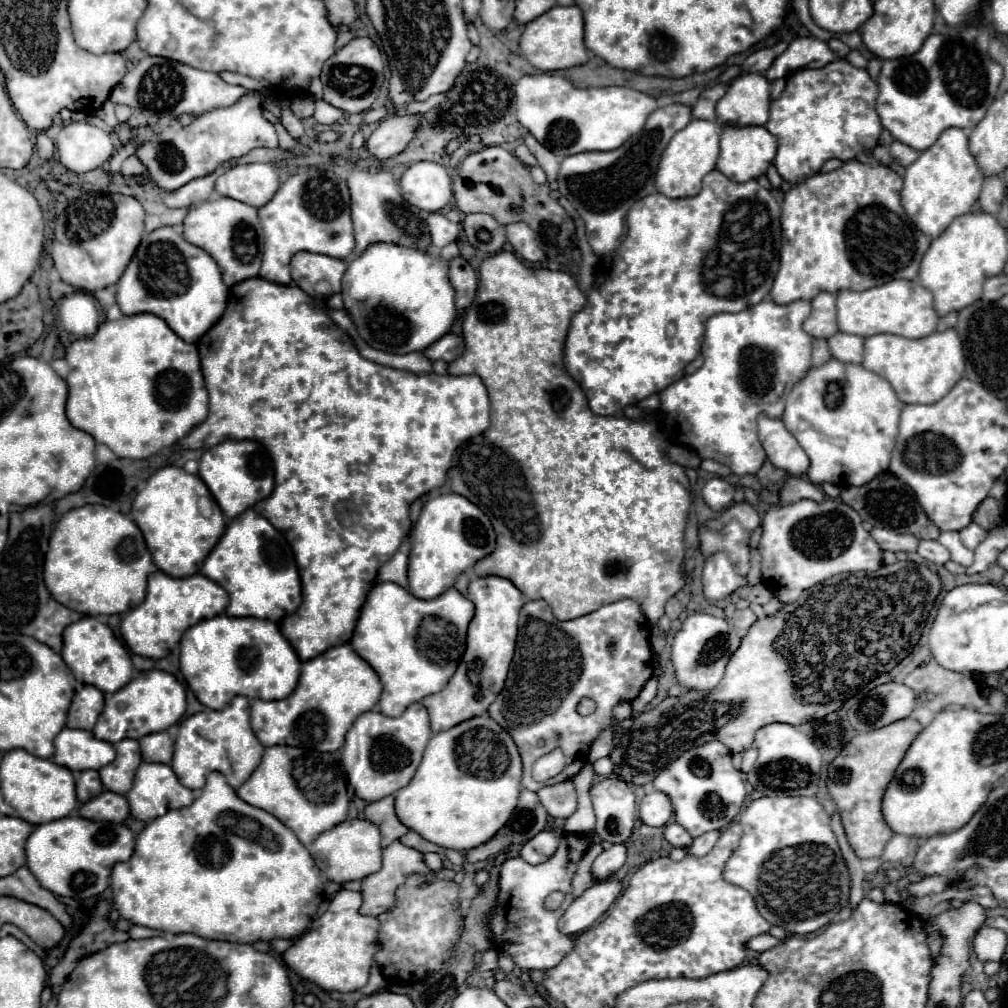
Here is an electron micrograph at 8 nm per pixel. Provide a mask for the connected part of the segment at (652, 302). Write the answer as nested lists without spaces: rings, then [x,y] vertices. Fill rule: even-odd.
[[[711,170],[705,176],[703,190],[697,196],[671,200],[671,198],[655,192],[655,194],[649,194],[647,198],[641,198],[639,202],[635,202],[635,206],[627,214],[627,236],[625,236],[625,240],[610,255],[611,262],[609,264],[604,263],[599,267],[599,271],[610,272],[605,274],[605,280],[601,285],[589,290],[588,295],[590,296],[587,297],[587,306],[583,310],[579,310],[579,314],[575,314],[575,318],[571,320],[567,342],[565,342],[565,352],[563,352],[563,370],[567,370],[567,374],[571,378],[575,378],[575,382],[579,382],[579,386],[587,394],[587,400],[589,400],[593,414],[597,414],[597,416],[621,416],[627,406],[633,406],[635,402],[639,402],[651,394],[657,394],[663,388],[667,388],[671,382],[677,382],[679,378],[683,378],[685,366],[691,360],[695,360],[695,356],[699,354],[699,348],[703,342],[703,328],[705,328],[707,318],[721,314],[721,312],[745,310],[747,306],[761,302],[769,294],[773,280],[775,280],[775,274],[779,270],[779,240],[781,240],[779,216],[781,216],[779,202],[757,180],[737,184],[737,182],[729,180],[727,176],[723,176],[719,170]]]

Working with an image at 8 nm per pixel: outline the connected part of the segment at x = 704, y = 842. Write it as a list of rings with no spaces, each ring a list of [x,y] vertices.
[[[717,830],[707,832],[707,834],[699,836],[699,838],[695,838],[695,840],[693,840],[693,844],[687,848],[687,852],[689,852],[691,856],[701,858],[703,854],[709,854],[709,852],[711,852],[711,848],[713,848],[713,846],[715,846],[715,842],[717,842],[717,838],[719,838],[719,832],[717,832]]]

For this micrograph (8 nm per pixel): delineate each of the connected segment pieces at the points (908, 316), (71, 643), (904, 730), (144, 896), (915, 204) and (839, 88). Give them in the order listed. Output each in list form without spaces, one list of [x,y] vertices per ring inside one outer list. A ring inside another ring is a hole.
[[[891,280],[863,292],[841,290],[837,294],[837,326],[841,332],[859,334],[863,338],[875,334],[897,334],[903,338],[923,338],[935,332],[939,316],[933,308],[933,296],[917,282]]]
[[[85,616],[79,622],[73,622],[71,626],[67,626],[63,634],[61,656],[65,664],[69,666],[69,670],[75,672],[75,678],[79,682],[91,684],[99,688],[101,692],[109,692],[109,694],[123,688],[131,680],[131,674],[133,674],[133,664],[125,646],[115,638],[115,634],[111,632],[107,624],[91,616]]]
[[[903,718],[899,722],[893,722],[891,726],[883,726],[879,730],[859,734],[829,764],[827,790],[841,814],[847,840],[853,852],[857,854],[857,858],[879,858],[883,854],[887,840],[893,836],[891,828],[885,824],[881,814],[883,792],[891,782],[905,752],[909,750],[911,742],[917,738],[921,730],[923,726],[917,720]]]
[[[219,772],[207,776],[201,796],[191,806],[169,810],[143,828],[129,862],[113,866],[111,890],[115,908],[131,924],[241,944],[299,936],[311,924],[317,906],[325,898],[321,870],[315,866],[309,850],[275,816],[243,802]],[[233,830],[247,832],[239,836]]]
[[[947,128],[939,140],[921,152],[921,156],[907,168],[901,202],[913,224],[927,236],[937,238],[957,216],[969,214],[979,198],[983,174],[967,148],[967,134],[961,128]]]
[[[833,60],[821,70],[799,70],[787,78],[787,88],[783,94],[771,102],[771,114],[765,128],[779,140],[777,156],[775,156],[775,168],[779,176],[791,184],[799,184],[813,174],[819,172],[823,162],[829,158],[837,160],[853,160],[857,154],[871,150],[879,144],[881,136],[881,122],[875,112],[875,100],[877,100],[877,82],[871,80],[869,72],[863,68],[851,66],[847,60]]]

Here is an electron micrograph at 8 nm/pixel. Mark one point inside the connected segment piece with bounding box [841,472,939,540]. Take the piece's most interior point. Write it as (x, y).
(886, 502)

